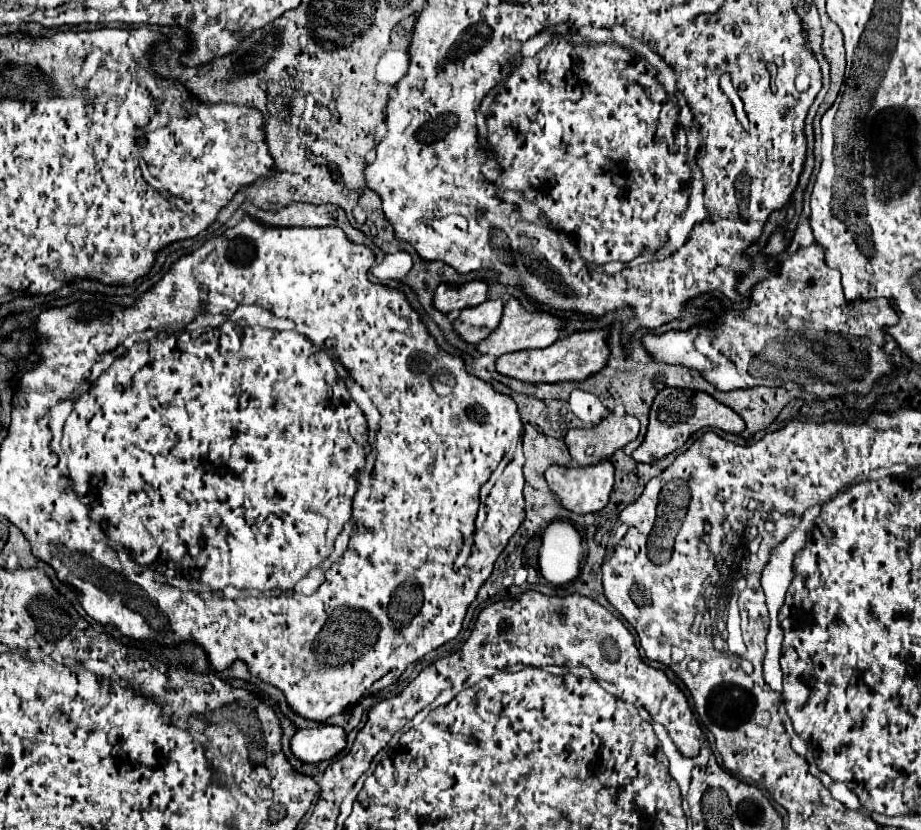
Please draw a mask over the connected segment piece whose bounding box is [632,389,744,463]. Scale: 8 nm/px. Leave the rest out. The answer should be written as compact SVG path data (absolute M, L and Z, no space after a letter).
M666 389L666 391L660 391L654 399L652 409L650 409L648 433L646 433L642 445L632 453L632 457L638 463L650 463L650 461L662 459L662 457L670 455L672 451L680 449L692 433L696 433L704 427L722 429L722 431L728 431L728 433L742 433L744 431L744 421L730 407L718 403L714 397L710 397L702 391L692 391L692 389Z

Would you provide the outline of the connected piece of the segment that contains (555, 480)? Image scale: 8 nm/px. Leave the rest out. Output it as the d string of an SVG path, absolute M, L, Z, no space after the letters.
M610 461L600 463L600 467L548 467L546 483L550 491L560 499L562 507L572 513L598 513L606 507L610 499L610 491L614 485L614 467Z

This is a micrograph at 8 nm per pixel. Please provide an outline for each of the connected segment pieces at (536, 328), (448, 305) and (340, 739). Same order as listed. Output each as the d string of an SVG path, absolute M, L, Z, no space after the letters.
M508 299L504 301L504 313L502 313L500 325L482 343L478 343L476 349L478 353L494 355L494 357L500 357L504 353L524 351L524 349L544 349L552 345L560 337L562 331L564 331L564 323L556 315L542 313L542 311L528 313L516 299Z
M470 281L464 285L446 285L442 283L434 291L434 307L442 313L476 307L488 297L488 285L484 281Z
M338 725L298 729L290 741L292 753L304 763L318 763L336 757L346 747L346 733Z

